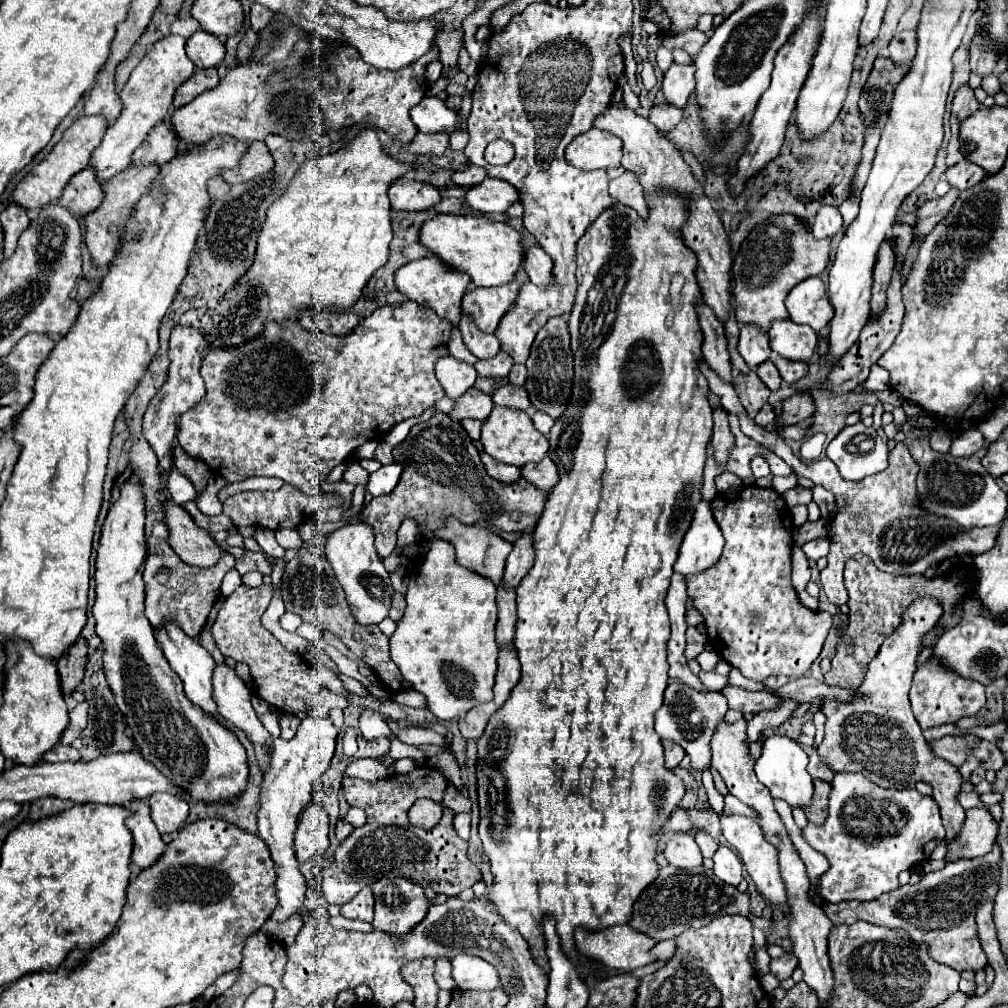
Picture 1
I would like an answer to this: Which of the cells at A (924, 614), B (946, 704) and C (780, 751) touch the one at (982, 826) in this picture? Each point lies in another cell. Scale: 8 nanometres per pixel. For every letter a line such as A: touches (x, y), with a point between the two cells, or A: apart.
A: touches (959, 829)
B: apart
C: apart

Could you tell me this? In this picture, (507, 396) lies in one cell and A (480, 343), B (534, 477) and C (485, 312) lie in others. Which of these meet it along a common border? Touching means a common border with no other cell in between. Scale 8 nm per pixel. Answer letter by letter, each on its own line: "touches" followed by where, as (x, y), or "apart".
A: apart
B: apart
C: apart

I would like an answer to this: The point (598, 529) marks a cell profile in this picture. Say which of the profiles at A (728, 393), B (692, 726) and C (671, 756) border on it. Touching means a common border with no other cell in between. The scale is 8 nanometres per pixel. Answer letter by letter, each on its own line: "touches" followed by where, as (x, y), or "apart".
A: touches (704, 374)
B: touches (657, 709)
C: touches (663, 759)

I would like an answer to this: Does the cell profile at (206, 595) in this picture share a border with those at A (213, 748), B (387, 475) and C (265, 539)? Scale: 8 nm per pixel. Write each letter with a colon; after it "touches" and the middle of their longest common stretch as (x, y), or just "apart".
A: touches (148, 618)
B: apart
C: apart

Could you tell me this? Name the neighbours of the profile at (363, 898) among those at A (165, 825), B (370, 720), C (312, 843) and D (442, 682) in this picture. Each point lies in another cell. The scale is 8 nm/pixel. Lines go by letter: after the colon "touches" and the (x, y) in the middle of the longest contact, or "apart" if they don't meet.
A: apart
B: apart
C: apart
D: apart

